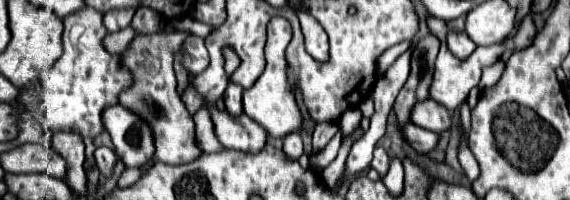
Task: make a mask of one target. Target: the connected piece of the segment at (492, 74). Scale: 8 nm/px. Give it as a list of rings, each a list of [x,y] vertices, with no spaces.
[[[495,62],[495,66],[489,66],[487,70],[483,70],[483,76],[481,76],[479,88],[493,86],[493,84],[495,84],[495,80],[503,74],[503,70],[505,70],[505,64],[503,64],[503,62]]]

